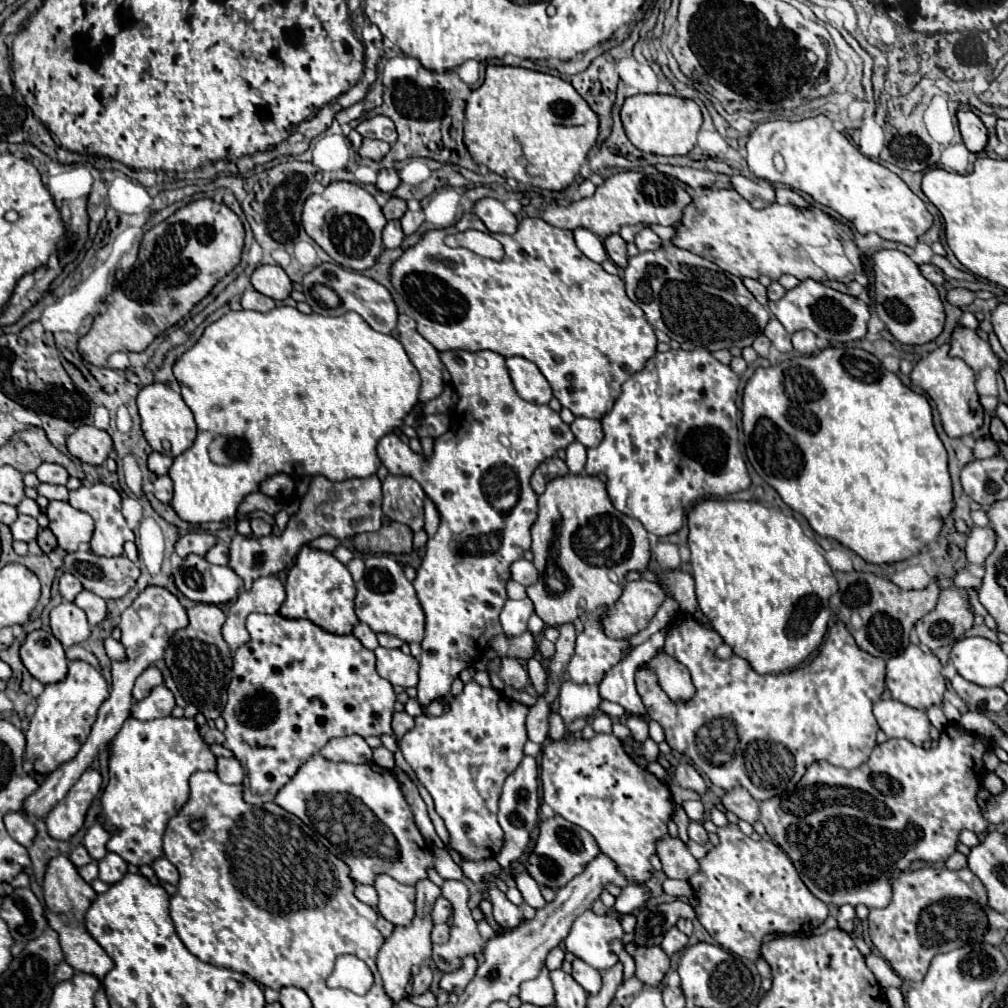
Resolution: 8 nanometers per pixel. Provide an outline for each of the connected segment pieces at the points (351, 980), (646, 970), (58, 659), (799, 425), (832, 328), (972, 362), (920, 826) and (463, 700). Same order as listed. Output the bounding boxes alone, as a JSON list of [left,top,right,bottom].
[[326,954,372,994],[630,946,670,986],[20,630,68,684],[742,348,954,564],[768,280,870,344],[950,326,1000,372],[760,724,990,908],[400,682,528,860]]

